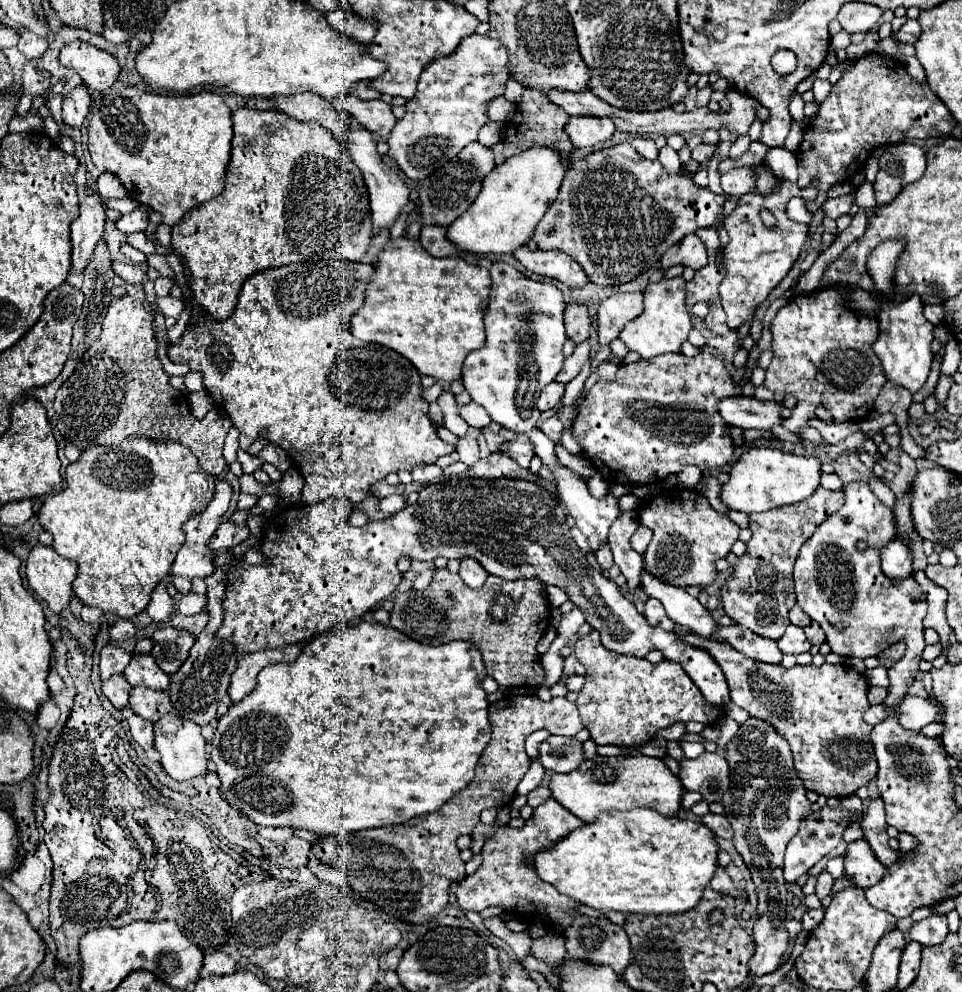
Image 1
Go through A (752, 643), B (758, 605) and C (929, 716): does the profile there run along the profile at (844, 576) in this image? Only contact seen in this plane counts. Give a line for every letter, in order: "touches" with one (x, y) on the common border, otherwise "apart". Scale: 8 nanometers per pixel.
A: apart
B: touches (813, 533)
C: touches (899, 701)

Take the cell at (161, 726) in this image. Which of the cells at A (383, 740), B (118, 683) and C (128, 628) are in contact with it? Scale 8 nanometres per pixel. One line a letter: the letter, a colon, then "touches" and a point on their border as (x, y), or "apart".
A: touches (207, 755)
B: apart
C: apart

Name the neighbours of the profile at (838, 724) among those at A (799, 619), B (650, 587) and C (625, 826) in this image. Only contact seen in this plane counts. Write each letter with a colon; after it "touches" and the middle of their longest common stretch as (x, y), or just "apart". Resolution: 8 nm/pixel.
A: apart
B: touches (699, 635)
C: apart

